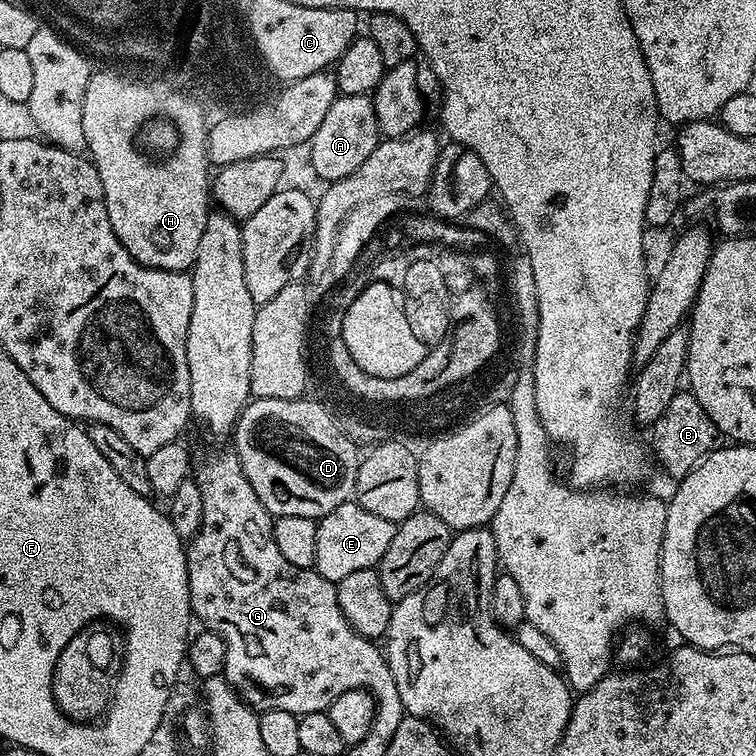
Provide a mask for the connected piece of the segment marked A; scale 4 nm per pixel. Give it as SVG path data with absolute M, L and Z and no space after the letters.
M337 95L330 110L326 110L326 118L322 118L322 126L318 126L318 130L312 135L307 151L309 150L308 156L312 159L312 168L316 171L317 178L331 182L354 174L354 170L358 170L358 166L362 166L362 162L370 158L381 139L372 96Z

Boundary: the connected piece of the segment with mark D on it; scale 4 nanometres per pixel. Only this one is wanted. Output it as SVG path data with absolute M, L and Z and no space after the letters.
M256 398L245 404L240 419L236 421L236 457L250 486L254 486L254 494L258 494L262 506L273 517L297 516L319 521L321 516L330 514L330 510L349 503L356 490L357 445L346 436L332 412L333 417L318 401L308 399Z

